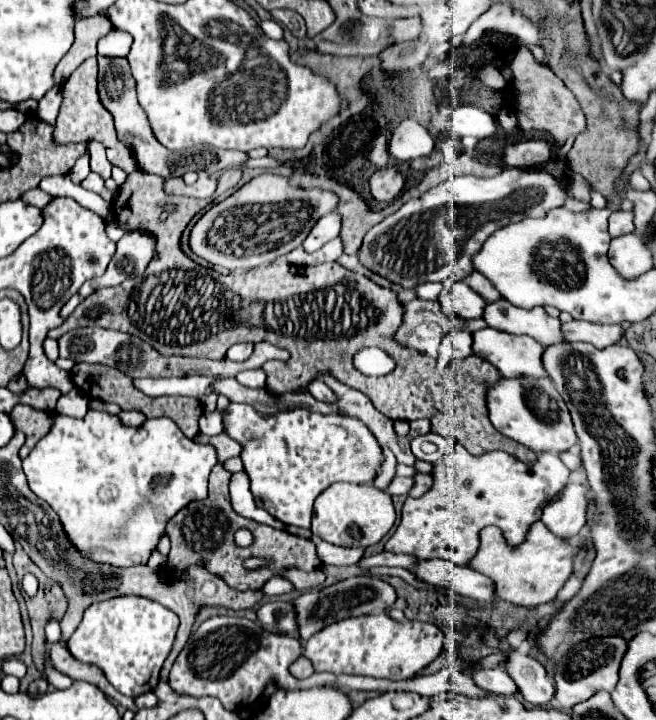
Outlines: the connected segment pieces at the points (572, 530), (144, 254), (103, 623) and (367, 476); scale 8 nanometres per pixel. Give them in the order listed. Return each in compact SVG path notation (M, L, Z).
M567 484L555 500L543 508L541 522L557 536L569 540L587 524L587 488Z
M131 230L117 242L117 252L107 268L107 272L99 278L87 280L79 294L93 294L99 288L119 286L129 278L143 276L147 264L155 256L155 238L145 230Z
M119 596L91 604L67 646L79 662L101 668L121 694L137 698L157 686L159 670L173 648L177 626L177 614L169 608L143 596Z
M231 402L224 416L225 432L234 440L241 442L241 460L245 472L251 478L251 492L259 508L267 510L271 516L281 520L287 526L311 528L313 502L315 498L329 488L333 482L351 482L351 484L373 484L379 466L383 462L383 452L377 438L369 428L351 416L339 414L315 414L303 408L277 412L273 416L257 414L251 405Z

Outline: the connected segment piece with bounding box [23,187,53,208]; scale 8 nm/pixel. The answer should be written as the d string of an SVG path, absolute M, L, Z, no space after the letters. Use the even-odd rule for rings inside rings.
M37 187L29 190L29 192L25 192L25 194L23 194L23 200L27 200L28 204L33 204L33 206L37 206L37 208L43 208L43 204L47 204L47 202L53 200L53 198Z

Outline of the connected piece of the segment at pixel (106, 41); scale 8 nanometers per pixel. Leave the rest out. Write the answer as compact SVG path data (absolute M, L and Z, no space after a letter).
M111 30L105 38L99 40L99 46L97 48L99 48L99 54L101 56L117 58L117 56L127 56L129 54L131 42L133 42L133 38L127 32Z

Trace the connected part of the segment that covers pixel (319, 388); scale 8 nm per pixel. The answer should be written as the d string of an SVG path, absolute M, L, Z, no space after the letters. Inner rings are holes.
M313 380L313 382L309 384L309 392L311 392L317 400L321 400L321 402L333 402L333 400L337 400L335 394L329 390L329 386L327 386L325 382L321 382L321 380Z

